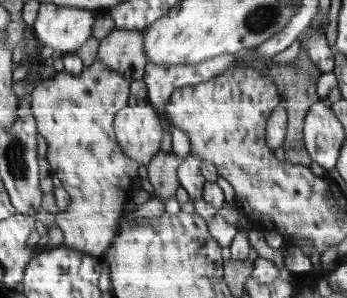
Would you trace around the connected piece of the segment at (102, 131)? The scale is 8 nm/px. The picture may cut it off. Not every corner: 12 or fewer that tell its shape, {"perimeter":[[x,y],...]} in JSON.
{"perimeter":[[96,59],[30,95],[71,196],[63,247],[100,258],[141,165],[114,127],[129,78]]}

